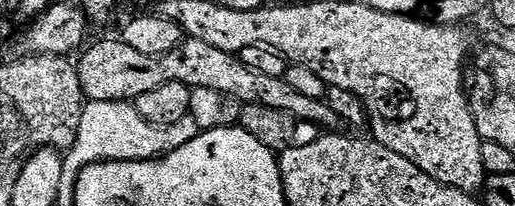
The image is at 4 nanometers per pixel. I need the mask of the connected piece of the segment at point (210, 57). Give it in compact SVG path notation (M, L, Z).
M185 37L170 52L162 56L146 56L130 48L123 42L108 38L105 42L96 42L75 63L78 80L82 86L85 99L90 102L110 100L111 102L132 102L143 93L152 92L164 84L181 82L195 88L214 88L214 92L226 92L245 104L262 104L266 108L279 108L282 112L290 112L297 123L313 122L316 126L325 126L328 132L335 131L341 125L341 118L328 107L324 98L310 100L310 96L302 96L295 88L286 84L284 77L262 76L262 72L254 72L254 68L246 68L235 54L222 52L222 48L210 48L210 44L202 44L202 40Z

